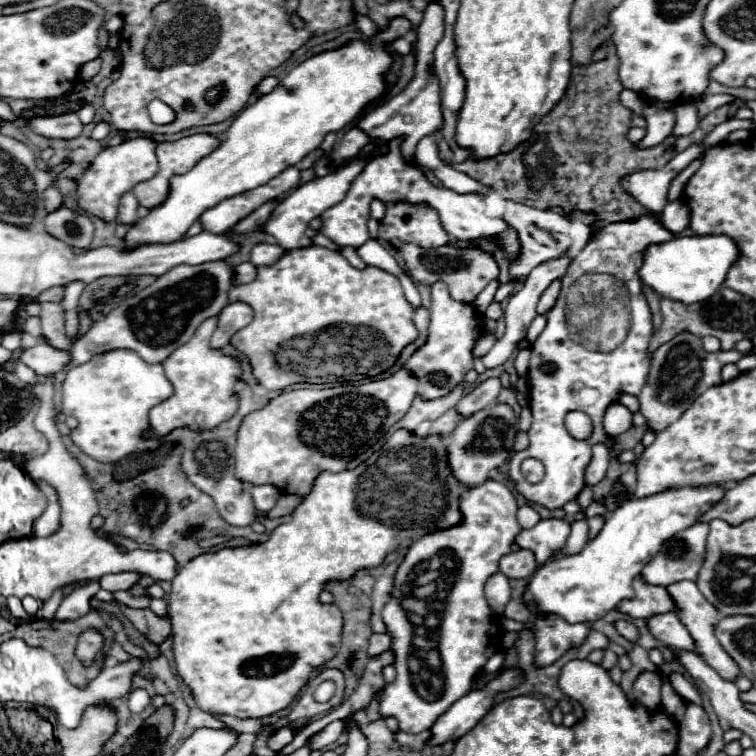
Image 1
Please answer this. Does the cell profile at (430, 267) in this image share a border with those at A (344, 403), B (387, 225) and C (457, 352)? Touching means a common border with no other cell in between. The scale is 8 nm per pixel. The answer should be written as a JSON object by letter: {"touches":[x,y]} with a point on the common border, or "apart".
{"A":"apart","B":{"touches":[423,246]},"C":{"touches":[449,292]}}

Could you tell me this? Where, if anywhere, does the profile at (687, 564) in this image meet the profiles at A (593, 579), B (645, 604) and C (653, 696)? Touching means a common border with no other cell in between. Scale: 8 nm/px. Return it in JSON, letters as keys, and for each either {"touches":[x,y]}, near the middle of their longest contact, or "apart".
{"A":{"touches":[667,541]},"B":{"touches":[652,584]},"C":"apart"}

